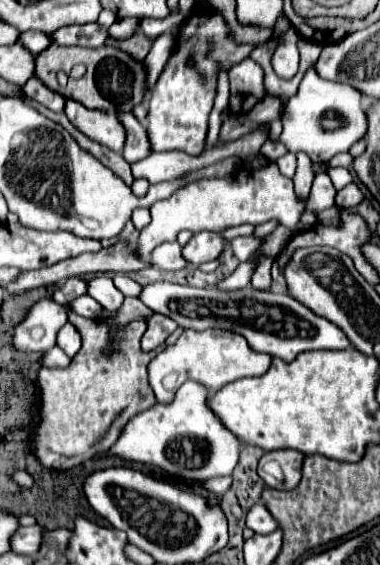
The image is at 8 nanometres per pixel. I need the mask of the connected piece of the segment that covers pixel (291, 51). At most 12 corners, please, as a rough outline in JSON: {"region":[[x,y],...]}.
{"region":[[289,29],[273,55],[275,73],[291,79],[297,73],[299,35]]}

